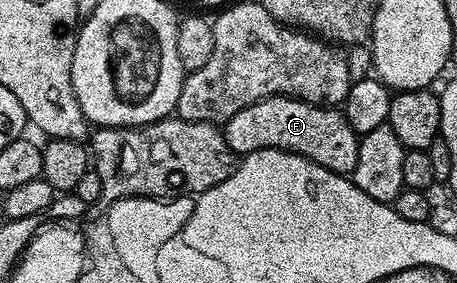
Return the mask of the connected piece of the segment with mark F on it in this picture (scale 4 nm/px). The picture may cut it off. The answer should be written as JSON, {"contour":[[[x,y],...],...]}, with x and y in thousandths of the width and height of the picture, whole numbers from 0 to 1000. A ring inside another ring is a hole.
{"contour":[[[586,343],[567,364],[549,364],[549,378],[532,378],[523,406],[492,431],[488,466],[505,534],[521,548],[578,527],[615,527],[621,541],[667,555],[681,576],[698,576],[698,590],[716,590],[716,604],[748,618],[770,618],[777,562],[786,562],[786,473],[772,459],[768,435],[759,435],[753,396],[737,378],[683,371],[650,343]]]}

